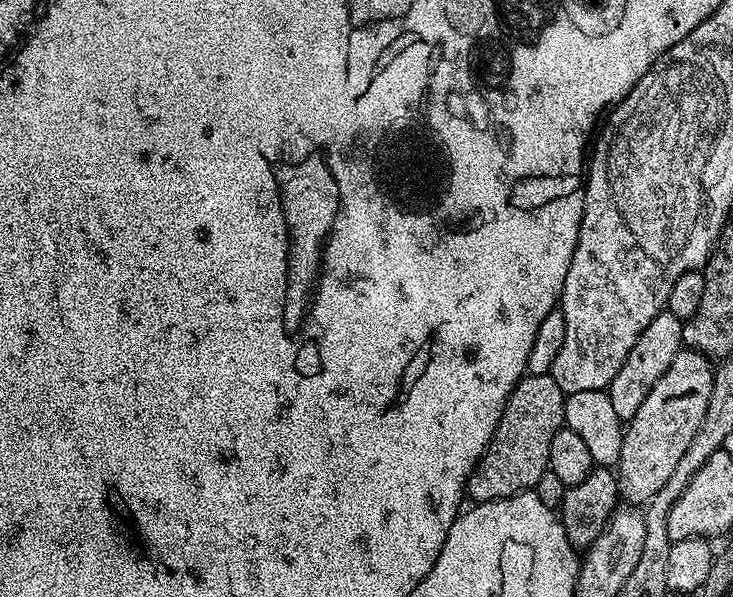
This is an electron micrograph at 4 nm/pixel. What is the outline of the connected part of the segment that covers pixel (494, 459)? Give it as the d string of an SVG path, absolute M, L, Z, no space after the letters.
M526 374L516 383L516 389L509 396L502 418L494 430L492 441L468 479L466 492L469 497L473 496L471 499L475 503L485 504L535 489L538 478L548 471L550 442L554 434L565 427L565 395L550 374Z

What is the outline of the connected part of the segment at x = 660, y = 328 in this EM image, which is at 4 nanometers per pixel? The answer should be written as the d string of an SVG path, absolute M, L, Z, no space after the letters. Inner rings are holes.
M665 310L657 314L654 322L646 326L646 330L642 330L634 350L626 354L626 362L622 362L622 370L614 374L614 378L608 383L606 389L610 402L614 405L614 411L618 413L621 422L632 420L634 414L638 414L638 409L642 407L642 402L646 402L646 394L650 394L654 382L658 382L658 378L666 374L670 362L674 362L681 348L685 347L682 338L683 329L684 321L679 320L673 312Z

